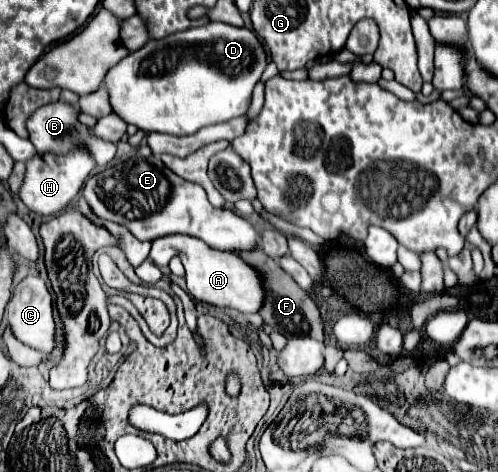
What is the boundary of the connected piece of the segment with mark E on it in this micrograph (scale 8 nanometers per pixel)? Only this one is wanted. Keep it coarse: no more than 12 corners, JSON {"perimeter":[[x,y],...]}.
{"perimeter":[[156,156],[90,176],[96,216],[138,240],[188,234],[254,248],[250,222],[214,208]]}

